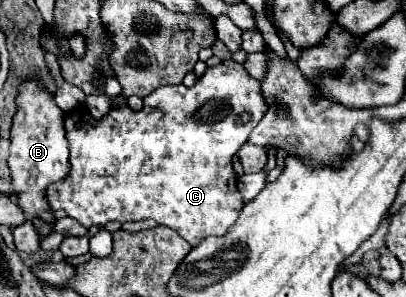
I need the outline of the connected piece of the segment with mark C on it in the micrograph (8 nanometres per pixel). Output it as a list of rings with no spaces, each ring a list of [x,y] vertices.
[[[226,59],[216,67],[208,67],[204,71],[204,75],[196,81],[194,87],[184,87],[184,85],[176,85],[176,87],[160,87],[156,89],[152,95],[144,97],[144,109],[142,111],[132,111],[128,105],[122,105],[118,109],[108,111],[106,117],[102,117],[100,121],[92,119],[86,109],[78,109],[76,113],[66,117],[66,139],[70,143],[70,175],[48,187],[48,199],[52,209],[64,209],[72,219],[76,219],[78,223],[82,223],[84,227],[92,227],[92,225],[104,225],[108,221],[140,221],[140,219],[154,219],[158,225],[166,225],[170,229],[174,229],[182,239],[186,239],[192,247],[196,247],[202,239],[210,237],[210,235],[224,235],[228,231],[230,225],[234,225],[234,221],[238,219],[244,203],[242,197],[238,193],[236,187],[236,173],[232,169],[232,157],[234,153],[248,141],[250,131],[256,127],[256,123],[264,117],[264,99],[260,95],[260,83],[256,79],[252,79],[246,69],[232,61]]]

